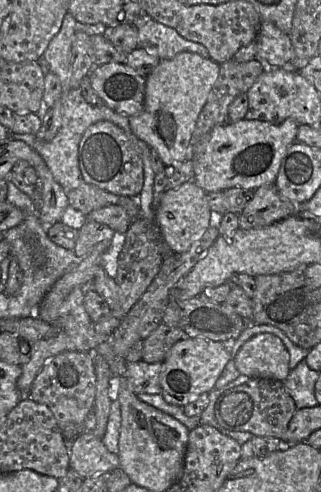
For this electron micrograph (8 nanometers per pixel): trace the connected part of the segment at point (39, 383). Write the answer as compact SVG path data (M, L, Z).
M63 352L44 364L33 382L29 398L52 411L64 438L72 442L85 431L87 416L95 403L96 380L92 352Z

